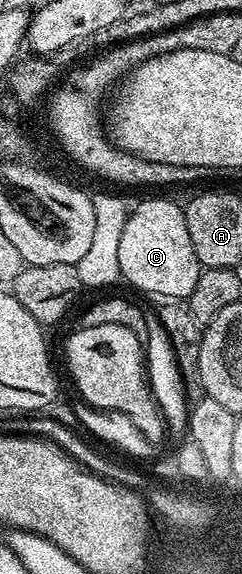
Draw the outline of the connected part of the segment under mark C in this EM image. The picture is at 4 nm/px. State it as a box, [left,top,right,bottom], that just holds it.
[118,199,201,300]

